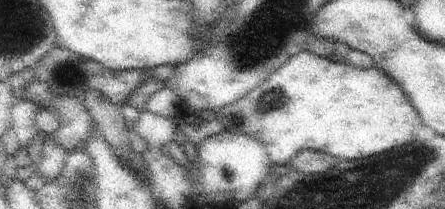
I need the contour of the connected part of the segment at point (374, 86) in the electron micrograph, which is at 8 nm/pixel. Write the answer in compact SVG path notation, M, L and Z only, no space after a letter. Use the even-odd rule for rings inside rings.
M300 51L298 54L292 56L284 66L281 66L276 72L273 72L272 76L270 76L266 82L263 82L251 93L248 93L248 96L244 95L239 101L220 107L215 112L215 118L224 125L226 131L233 132L234 134L244 134L258 139L263 144L264 150L268 153L270 160L272 160L276 166L278 166L278 164L280 164L280 166L290 165L295 159L295 156L306 149L320 151L344 161L363 159L364 157L387 153L388 151L394 150L396 147L403 147L404 145L416 141L416 129L423 123L412 101L404 94L400 85L396 84L396 81L392 80L382 69L378 68L378 66L377 68L370 67L369 69L361 69L352 66L344 59L333 62L330 61L330 59L308 51Z

